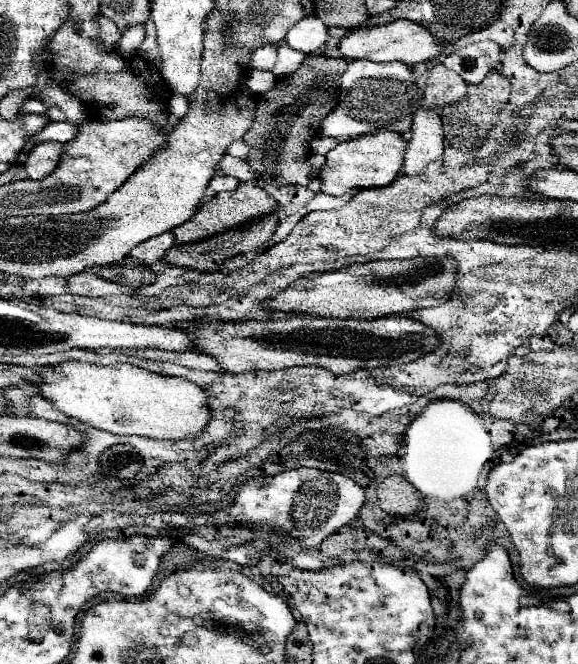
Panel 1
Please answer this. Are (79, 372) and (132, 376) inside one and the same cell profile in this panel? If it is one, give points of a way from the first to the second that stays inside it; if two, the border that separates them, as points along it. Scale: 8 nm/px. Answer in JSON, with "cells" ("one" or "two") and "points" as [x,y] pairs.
{"cells":"one","points":[[106,375]]}

